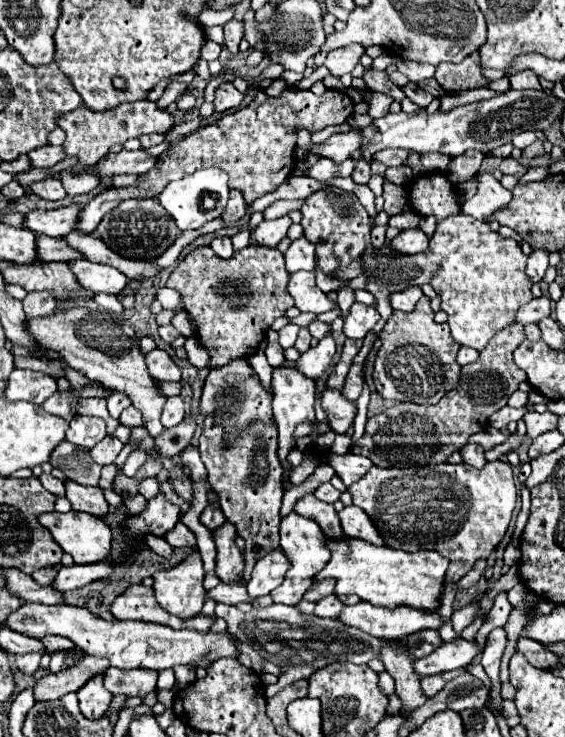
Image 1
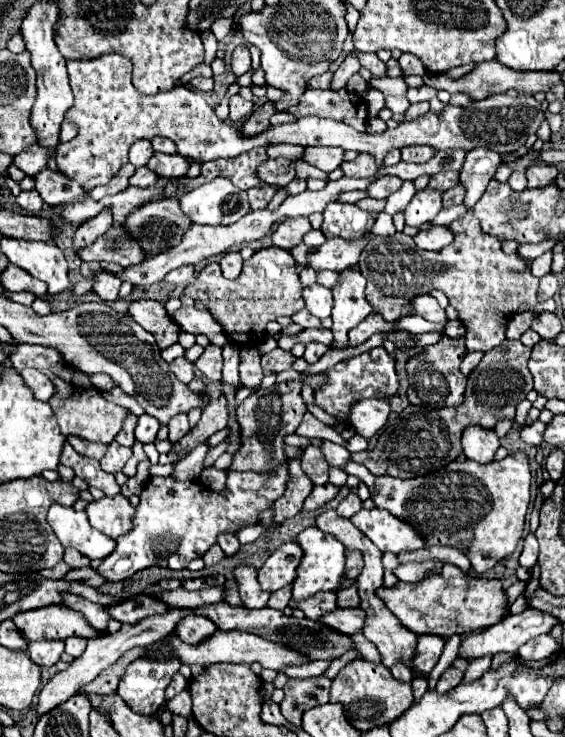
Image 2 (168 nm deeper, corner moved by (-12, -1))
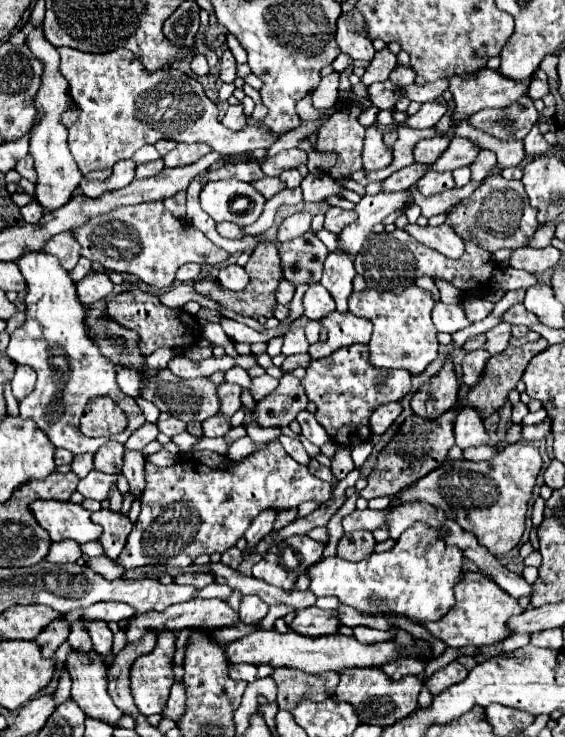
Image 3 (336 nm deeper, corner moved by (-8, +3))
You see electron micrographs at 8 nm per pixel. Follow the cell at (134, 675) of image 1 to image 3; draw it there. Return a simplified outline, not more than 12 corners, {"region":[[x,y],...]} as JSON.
{"region":[[158,635],[130,668],[134,704],[162,714],[174,684],[176,638]]}

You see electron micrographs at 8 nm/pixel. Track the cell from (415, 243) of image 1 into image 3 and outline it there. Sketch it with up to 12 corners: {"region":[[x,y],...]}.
{"region":[[450,224],[406,226],[420,244],[460,258],[462,238]]}

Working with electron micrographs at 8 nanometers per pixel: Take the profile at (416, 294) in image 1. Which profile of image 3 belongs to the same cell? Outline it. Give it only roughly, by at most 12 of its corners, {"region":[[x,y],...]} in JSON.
{"region":[[436,302],[432,322],[454,334],[470,324],[460,304]]}

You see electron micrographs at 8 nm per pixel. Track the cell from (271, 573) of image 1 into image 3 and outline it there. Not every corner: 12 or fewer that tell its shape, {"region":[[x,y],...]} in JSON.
{"region":[[292,536],[254,564],[252,576],[292,590],[324,546]]}

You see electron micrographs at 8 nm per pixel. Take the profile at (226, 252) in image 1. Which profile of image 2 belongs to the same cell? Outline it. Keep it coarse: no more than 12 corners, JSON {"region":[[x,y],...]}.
{"region":[[238,252],[222,256],[220,268],[228,280],[242,272],[242,256]]}

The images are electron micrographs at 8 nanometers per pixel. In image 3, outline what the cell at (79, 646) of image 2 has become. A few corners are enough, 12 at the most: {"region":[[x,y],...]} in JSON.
{"region":[[76,622],[70,628],[68,644],[76,652],[90,652],[92,640]]}

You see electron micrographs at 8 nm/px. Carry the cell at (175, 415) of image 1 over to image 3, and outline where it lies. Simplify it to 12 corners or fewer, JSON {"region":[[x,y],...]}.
{"region":[[170,416],[158,420],[160,432],[168,438],[186,430],[186,422]]}

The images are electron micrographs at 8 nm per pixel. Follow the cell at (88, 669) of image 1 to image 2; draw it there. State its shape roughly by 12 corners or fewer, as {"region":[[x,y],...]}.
{"region":[[132,648],[116,664],[80,690],[114,694],[130,662],[144,656],[144,648]]}

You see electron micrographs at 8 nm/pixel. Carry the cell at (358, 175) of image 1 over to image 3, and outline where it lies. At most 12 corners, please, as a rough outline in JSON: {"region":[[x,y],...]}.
{"region":[[410,164],[382,180],[382,192],[408,190],[426,164]]}

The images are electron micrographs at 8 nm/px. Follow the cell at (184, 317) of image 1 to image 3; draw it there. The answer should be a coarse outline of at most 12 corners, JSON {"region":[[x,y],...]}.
{"region":[[268,374],[252,378],[250,394],[256,400],[272,392],[278,380]]}

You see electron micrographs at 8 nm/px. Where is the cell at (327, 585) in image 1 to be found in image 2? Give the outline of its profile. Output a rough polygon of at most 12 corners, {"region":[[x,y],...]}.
{"region":[[344,548],[346,582],[352,586],[362,572],[364,560],[354,548]]}

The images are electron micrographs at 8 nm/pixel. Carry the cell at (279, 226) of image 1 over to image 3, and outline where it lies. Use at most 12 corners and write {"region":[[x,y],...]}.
{"region":[[296,212],[278,226],[276,242],[310,230],[312,214]]}

